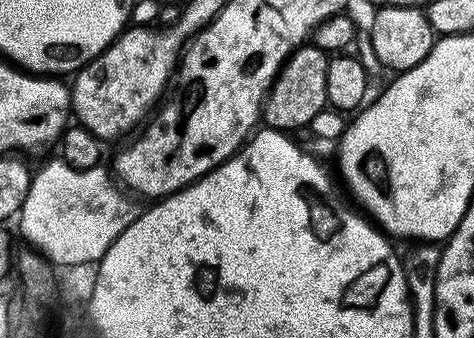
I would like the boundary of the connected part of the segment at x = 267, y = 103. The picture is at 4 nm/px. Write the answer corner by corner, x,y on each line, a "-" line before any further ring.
311,42
296,49
287,60
283,68
276,75
268,97
264,100
262,120
269,128
277,129
285,134
291,133
291,128
307,129
311,125
314,114
325,111
326,98
326,66
329,53
318,49

